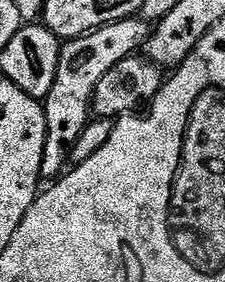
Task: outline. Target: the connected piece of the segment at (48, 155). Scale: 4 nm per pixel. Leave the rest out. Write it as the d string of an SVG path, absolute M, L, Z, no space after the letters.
M134 17L103 25L98 31L70 39L62 46L55 85L51 85L51 93L43 101L47 117L47 141L43 149L42 180L56 180L66 170L75 149L75 141L91 121L95 85L99 85L99 81L103 81L103 77L107 77L107 73L119 65L119 61L140 52L149 41L150 30L150 24L144 19Z

